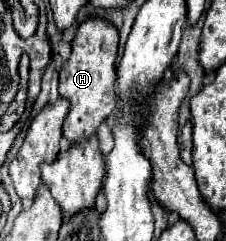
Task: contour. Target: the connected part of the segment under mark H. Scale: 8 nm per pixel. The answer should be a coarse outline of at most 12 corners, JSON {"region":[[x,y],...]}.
{"region":[[79,24],[59,72],[69,144],[115,110],[119,32]]}

